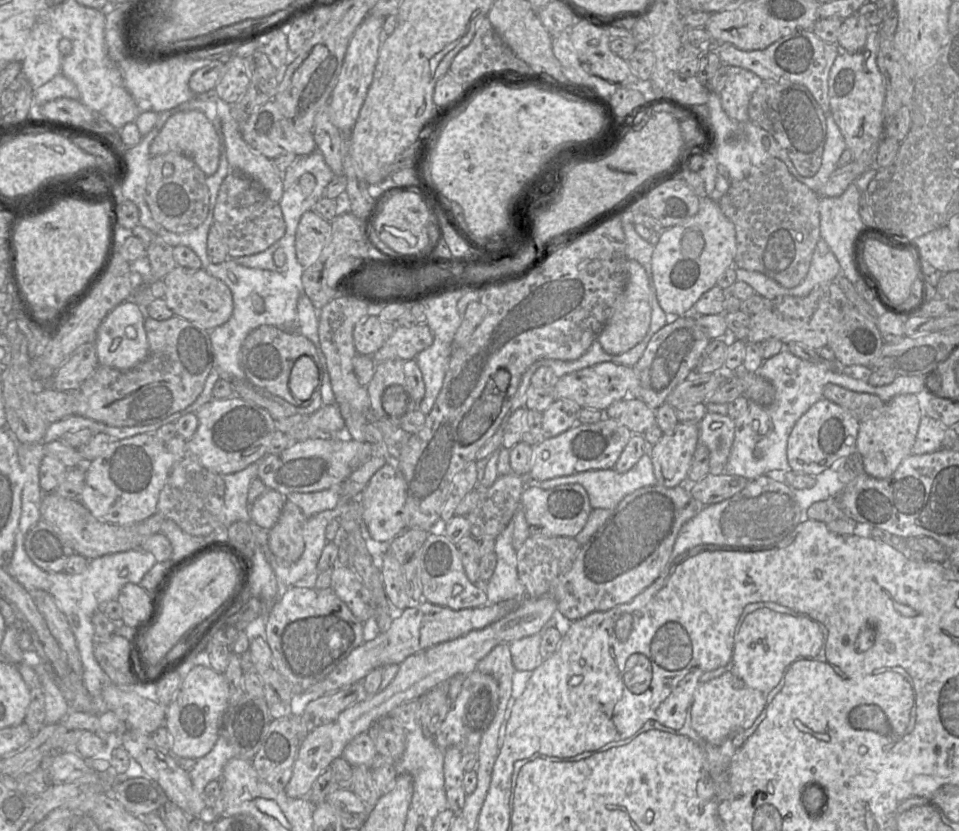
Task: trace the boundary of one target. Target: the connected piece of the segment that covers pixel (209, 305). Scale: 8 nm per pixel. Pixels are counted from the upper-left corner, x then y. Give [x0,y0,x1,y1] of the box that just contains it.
[163,266,233,330]

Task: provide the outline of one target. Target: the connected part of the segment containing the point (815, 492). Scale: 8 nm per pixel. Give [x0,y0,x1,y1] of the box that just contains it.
[793,468,845,514]

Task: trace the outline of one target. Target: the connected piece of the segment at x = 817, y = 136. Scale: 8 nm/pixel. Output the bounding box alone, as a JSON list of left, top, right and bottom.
[748,81,827,177]

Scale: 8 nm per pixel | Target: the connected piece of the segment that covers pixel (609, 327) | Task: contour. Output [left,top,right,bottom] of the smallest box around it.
[597,259,651,355]

